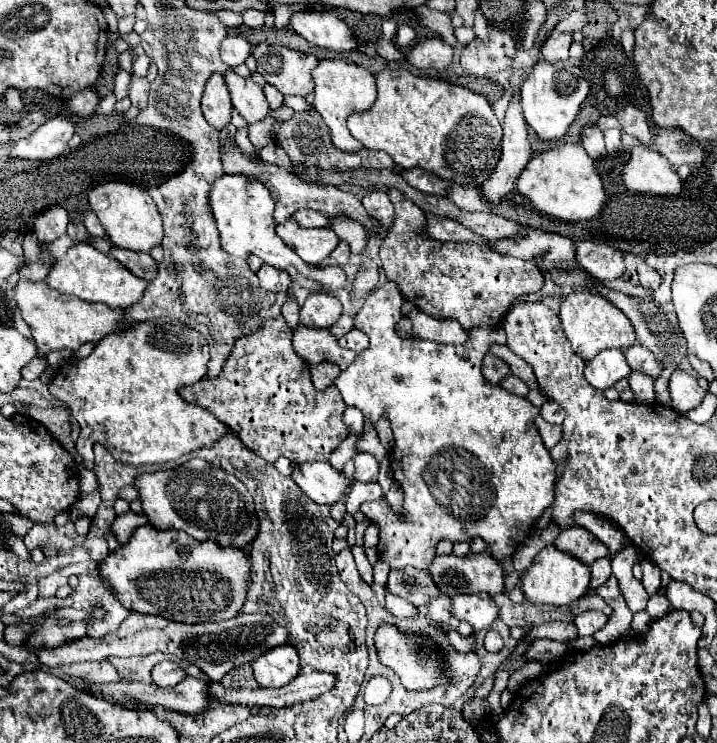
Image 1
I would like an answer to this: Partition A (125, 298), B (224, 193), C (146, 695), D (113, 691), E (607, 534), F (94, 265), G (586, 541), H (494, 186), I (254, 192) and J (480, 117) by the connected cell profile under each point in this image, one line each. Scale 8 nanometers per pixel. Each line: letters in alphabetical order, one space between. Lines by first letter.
A F
B I
C D
E
G
H
J

